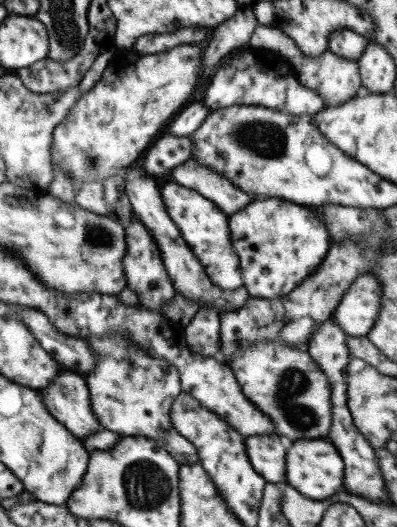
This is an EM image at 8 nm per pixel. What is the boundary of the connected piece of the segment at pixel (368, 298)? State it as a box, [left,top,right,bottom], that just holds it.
[332,274,380,337]

